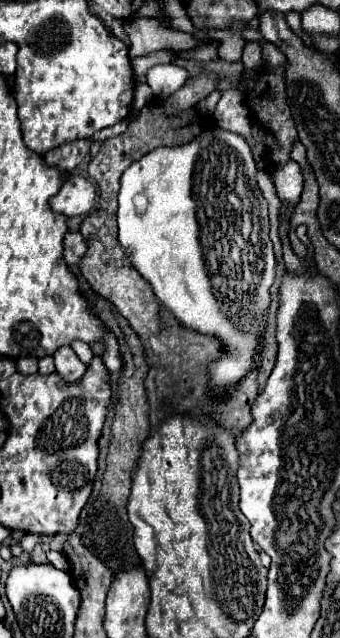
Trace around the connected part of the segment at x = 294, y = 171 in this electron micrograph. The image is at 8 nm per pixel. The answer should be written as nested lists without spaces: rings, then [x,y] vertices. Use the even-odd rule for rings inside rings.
[[[289,161],[281,171],[275,171],[275,189],[291,205],[303,191],[303,173],[295,161]]]

